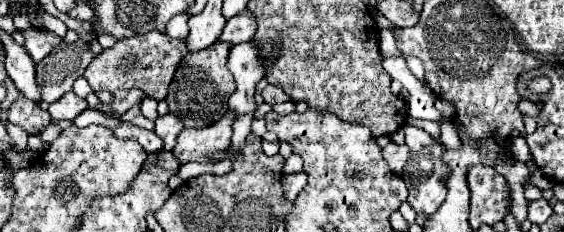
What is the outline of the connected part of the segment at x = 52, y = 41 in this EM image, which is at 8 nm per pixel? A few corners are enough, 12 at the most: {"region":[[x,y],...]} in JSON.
{"region":[[41,28],[23,30],[23,48],[33,62],[43,60],[61,42]]}

